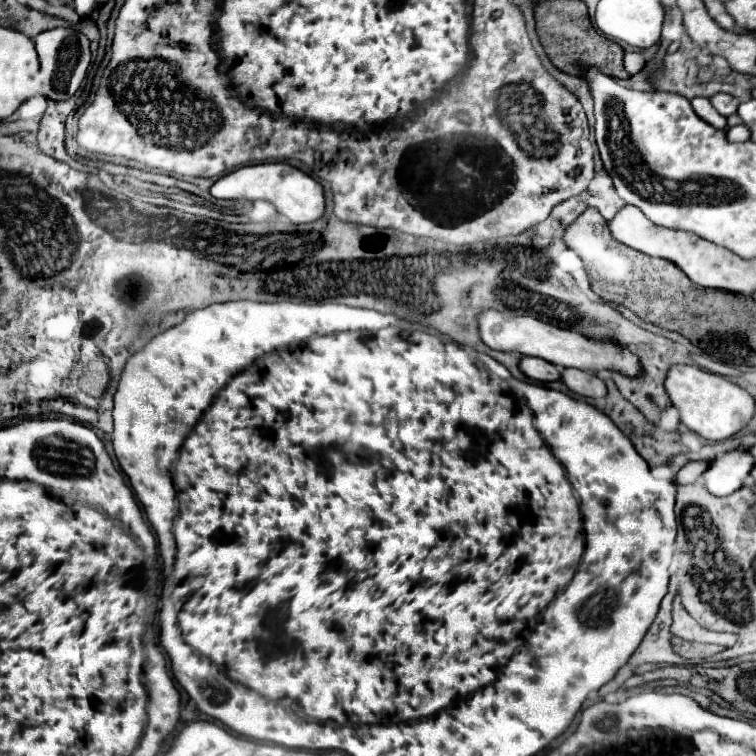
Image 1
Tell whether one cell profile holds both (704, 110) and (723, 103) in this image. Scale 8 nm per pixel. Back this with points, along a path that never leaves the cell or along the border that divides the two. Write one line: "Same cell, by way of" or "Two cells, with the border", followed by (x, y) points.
Two cells, with the border (709, 99), (712, 106), (714, 106), (714, 108), (722, 116), (724, 116), (724, 118), (727, 119)

